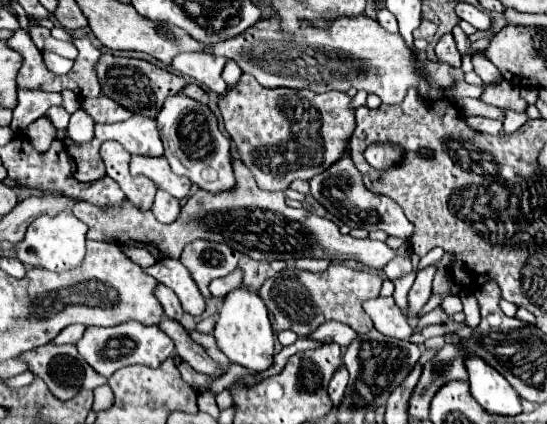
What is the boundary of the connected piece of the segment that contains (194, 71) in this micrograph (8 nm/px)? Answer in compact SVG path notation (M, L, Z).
M181 53L177 59L173 59L173 67L181 73L187 75L203 85L207 85L215 93L225 93L227 85L221 79L221 71L225 67L227 59L217 59L211 55L201 55L201 53Z

